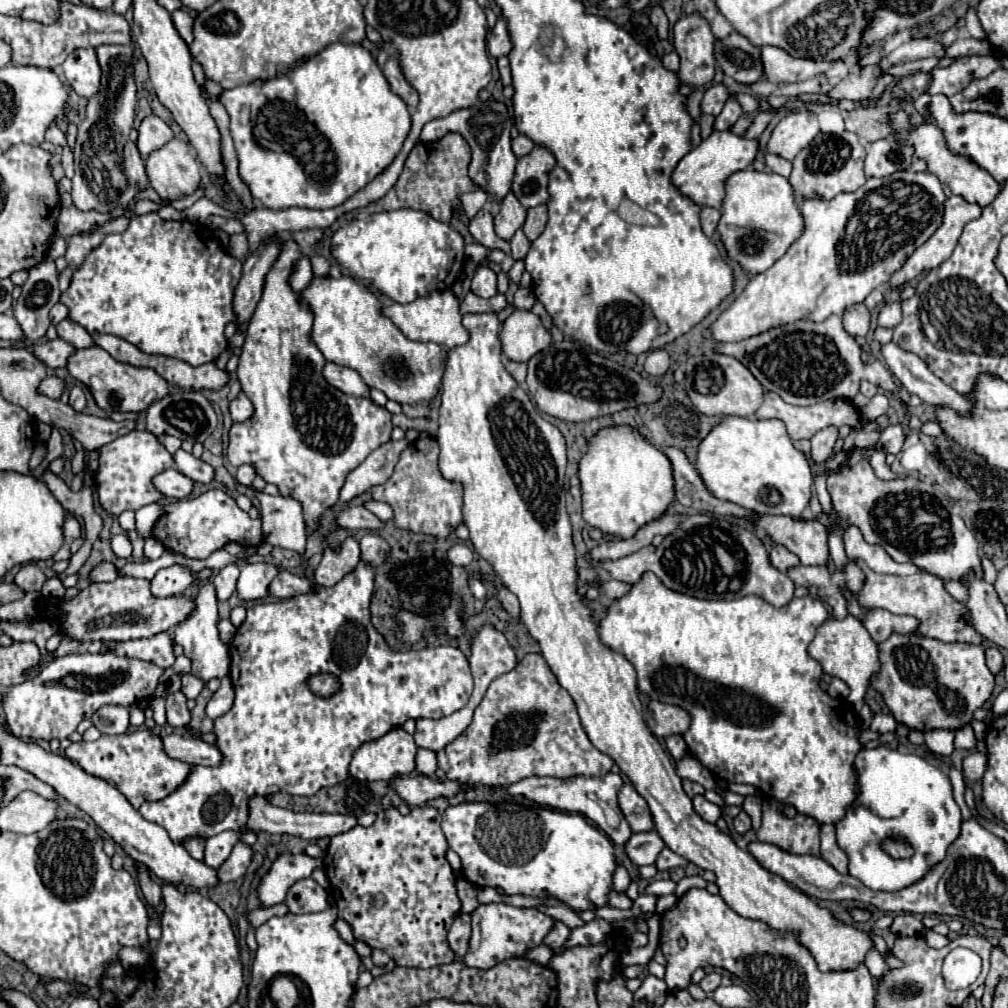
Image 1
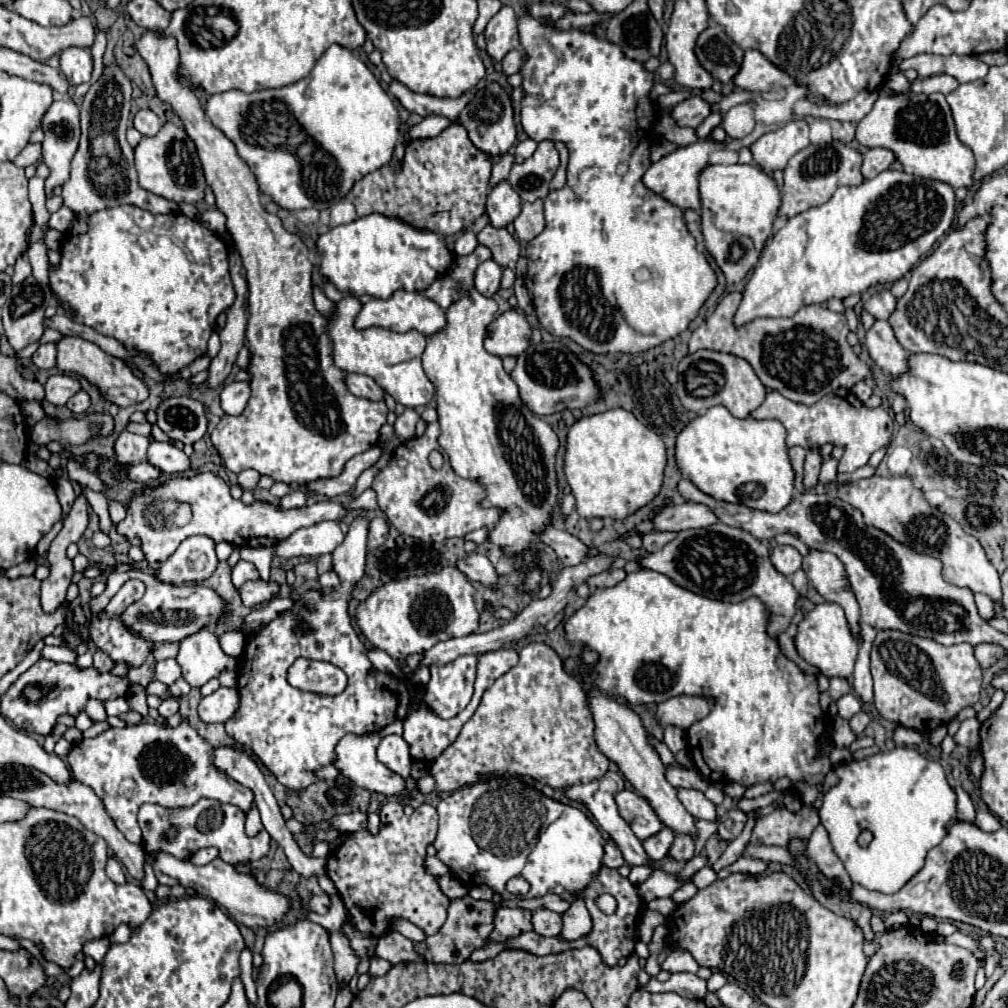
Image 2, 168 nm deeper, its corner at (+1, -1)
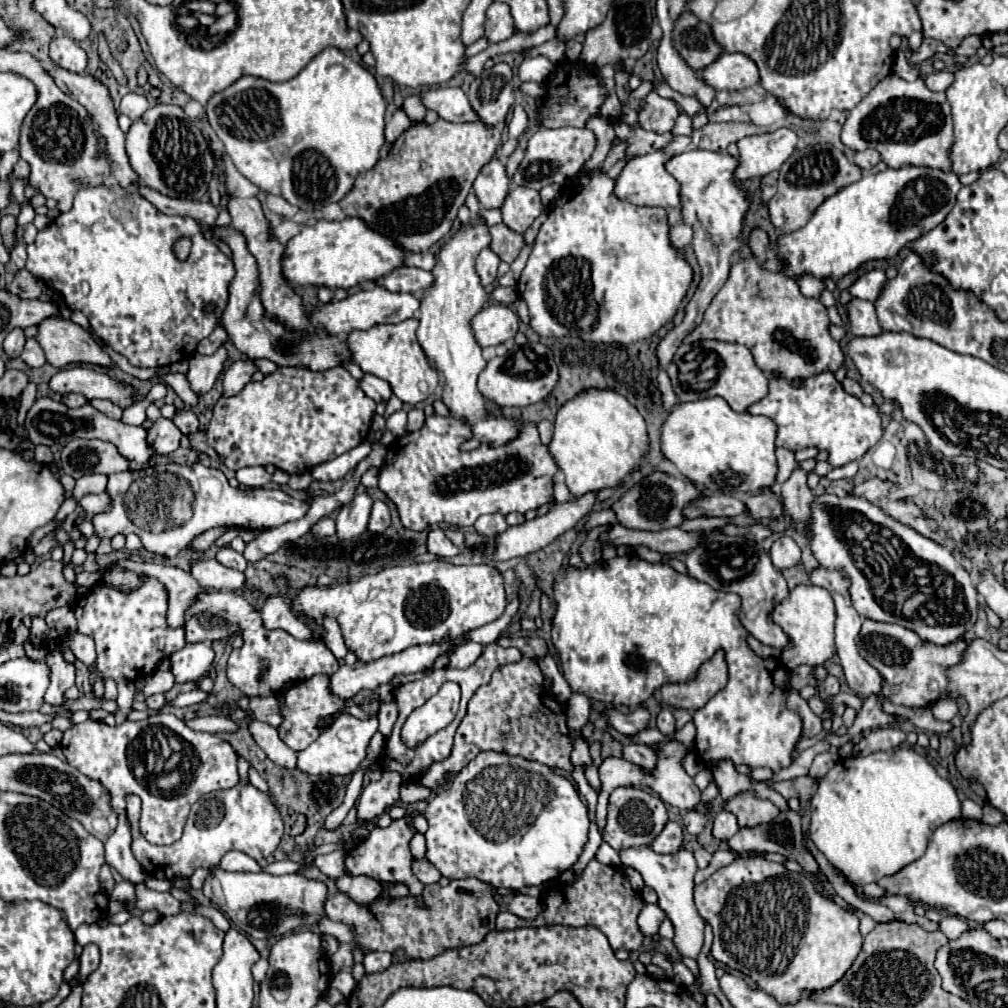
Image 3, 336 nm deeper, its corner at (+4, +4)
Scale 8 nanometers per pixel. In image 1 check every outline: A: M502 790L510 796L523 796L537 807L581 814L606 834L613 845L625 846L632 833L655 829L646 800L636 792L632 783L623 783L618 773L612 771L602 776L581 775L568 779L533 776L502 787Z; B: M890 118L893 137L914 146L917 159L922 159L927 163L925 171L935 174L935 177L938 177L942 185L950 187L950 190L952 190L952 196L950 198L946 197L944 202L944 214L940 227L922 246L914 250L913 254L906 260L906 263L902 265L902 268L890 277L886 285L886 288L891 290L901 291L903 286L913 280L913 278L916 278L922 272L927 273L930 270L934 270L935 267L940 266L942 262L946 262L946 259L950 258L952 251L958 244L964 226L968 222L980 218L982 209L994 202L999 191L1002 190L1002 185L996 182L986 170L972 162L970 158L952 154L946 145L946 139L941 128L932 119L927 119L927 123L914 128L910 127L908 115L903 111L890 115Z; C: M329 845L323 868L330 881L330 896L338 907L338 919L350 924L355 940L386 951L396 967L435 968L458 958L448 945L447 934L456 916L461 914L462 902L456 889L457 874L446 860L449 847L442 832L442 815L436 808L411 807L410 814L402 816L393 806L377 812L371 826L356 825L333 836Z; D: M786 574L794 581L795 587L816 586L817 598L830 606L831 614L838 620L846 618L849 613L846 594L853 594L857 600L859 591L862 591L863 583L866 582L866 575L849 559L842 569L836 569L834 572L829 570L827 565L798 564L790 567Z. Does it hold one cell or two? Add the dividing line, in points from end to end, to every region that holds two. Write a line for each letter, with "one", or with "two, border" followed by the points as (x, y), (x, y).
A: two, border (623, 783), (617, 791), (616, 800), (619, 810), (632, 832)
B: two, border (952, 195), (961, 195), (968, 201), (977, 203), (982, 208)
C: one
D: one

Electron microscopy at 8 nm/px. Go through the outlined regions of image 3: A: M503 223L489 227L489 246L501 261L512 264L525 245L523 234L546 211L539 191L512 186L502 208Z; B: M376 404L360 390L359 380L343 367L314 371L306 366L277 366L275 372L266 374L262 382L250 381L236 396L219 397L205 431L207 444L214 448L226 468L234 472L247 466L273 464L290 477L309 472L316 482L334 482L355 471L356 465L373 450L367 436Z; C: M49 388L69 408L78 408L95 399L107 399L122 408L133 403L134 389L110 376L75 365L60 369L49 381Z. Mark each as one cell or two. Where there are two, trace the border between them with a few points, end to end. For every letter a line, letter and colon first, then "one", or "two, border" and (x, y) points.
A: two, border (502, 223), (512, 229), (522, 234)
B: two, border (367, 439), (328, 461), (318, 463), (309, 472)
C: two, border (59, 397), (65, 393), (78, 392), (88, 401)

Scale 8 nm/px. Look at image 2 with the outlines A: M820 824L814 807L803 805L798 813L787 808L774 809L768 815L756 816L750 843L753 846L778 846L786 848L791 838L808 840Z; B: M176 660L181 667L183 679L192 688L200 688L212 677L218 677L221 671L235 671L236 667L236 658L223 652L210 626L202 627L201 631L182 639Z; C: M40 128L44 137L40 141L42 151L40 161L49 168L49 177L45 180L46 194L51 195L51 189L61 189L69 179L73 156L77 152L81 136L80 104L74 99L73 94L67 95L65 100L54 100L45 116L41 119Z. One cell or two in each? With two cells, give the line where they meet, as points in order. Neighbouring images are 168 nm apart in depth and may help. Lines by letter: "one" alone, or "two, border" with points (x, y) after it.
A: one
B: one
C: one

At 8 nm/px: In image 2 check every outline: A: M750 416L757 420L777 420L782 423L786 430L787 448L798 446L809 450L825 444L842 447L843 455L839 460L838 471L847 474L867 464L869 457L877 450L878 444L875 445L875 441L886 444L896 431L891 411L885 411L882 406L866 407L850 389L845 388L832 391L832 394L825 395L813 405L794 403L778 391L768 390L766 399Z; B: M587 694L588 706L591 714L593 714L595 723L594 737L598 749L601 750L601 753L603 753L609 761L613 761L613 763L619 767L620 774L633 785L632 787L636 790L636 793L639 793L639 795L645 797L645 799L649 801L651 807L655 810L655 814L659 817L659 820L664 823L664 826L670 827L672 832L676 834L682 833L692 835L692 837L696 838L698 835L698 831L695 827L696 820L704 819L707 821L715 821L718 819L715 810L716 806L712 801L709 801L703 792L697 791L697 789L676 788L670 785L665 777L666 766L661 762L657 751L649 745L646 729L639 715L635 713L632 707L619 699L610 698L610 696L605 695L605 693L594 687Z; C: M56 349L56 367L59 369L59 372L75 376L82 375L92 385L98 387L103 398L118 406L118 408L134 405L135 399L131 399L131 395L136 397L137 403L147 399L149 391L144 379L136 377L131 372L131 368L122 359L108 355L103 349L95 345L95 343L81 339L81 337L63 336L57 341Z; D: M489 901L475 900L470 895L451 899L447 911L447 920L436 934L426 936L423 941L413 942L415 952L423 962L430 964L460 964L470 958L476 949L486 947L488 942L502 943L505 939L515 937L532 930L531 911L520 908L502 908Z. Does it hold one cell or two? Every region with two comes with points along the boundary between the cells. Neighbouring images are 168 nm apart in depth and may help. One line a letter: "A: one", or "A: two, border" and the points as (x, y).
A: one
B: two, border (677, 788), (676, 796), (678, 800), (696, 819)
C: one
D: two, border (499, 906), (493, 915), (493, 927), (488, 938), (489, 941)

